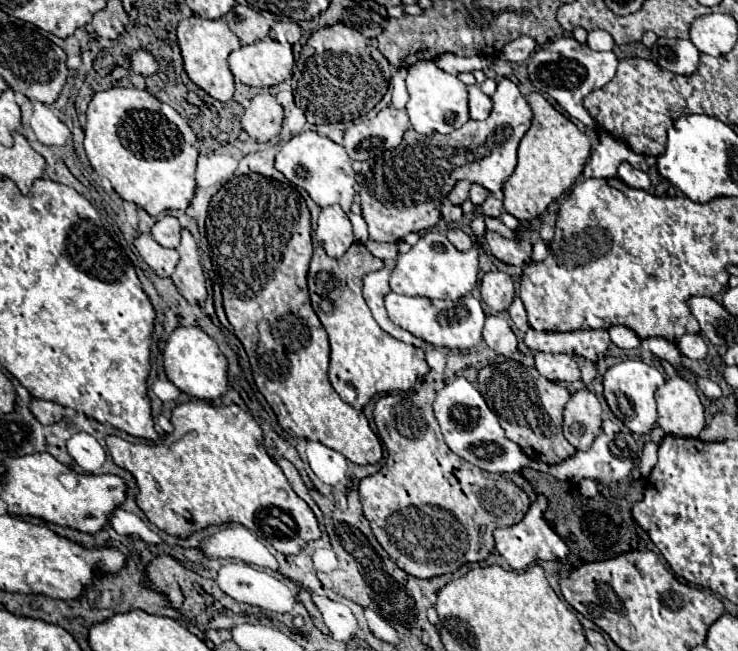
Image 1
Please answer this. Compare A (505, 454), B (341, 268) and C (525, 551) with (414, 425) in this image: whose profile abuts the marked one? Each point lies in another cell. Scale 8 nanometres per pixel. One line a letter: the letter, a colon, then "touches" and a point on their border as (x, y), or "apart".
A: touches (459, 455)
B: touches (397, 391)
C: touches (512, 524)

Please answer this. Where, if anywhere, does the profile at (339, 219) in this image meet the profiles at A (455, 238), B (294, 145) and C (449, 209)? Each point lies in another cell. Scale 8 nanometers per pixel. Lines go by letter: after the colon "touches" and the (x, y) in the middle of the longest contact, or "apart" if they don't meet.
A: apart
B: touches (334, 203)
C: apart

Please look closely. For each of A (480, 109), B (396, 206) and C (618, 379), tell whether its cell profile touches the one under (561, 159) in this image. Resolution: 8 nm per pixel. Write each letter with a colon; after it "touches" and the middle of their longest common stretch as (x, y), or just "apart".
A: apart
B: touches (520, 142)
C: apart

